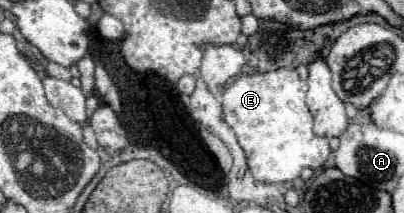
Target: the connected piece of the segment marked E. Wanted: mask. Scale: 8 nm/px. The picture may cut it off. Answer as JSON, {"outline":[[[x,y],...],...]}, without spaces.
{"outline":[[[294,68],[240,74],[226,86],[222,100],[224,122],[234,130],[256,180],[268,184],[288,182],[296,180],[302,168],[318,170],[326,164],[330,156],[328,138],[316,136],[312,130],[312,114],[304,102],[306,90],[308,84],[300,80]]]}

